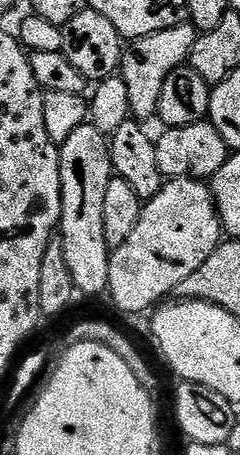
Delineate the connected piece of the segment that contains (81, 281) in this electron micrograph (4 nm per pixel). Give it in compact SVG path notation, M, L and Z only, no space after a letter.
M90 122L77 126L69 138L59 150L59 169L61 170L61 182L63 183L63 216L59 219L58 231L63 232L61 243L67 252L67 260L71 264L71 273L75 279L76 289L87 296L104 295L107 292L109 282L109 262L111 261L112 249L105 242L105 217L103 213L105 203L105 189L113 175L111 167L111 149L108 137L97 126Z

